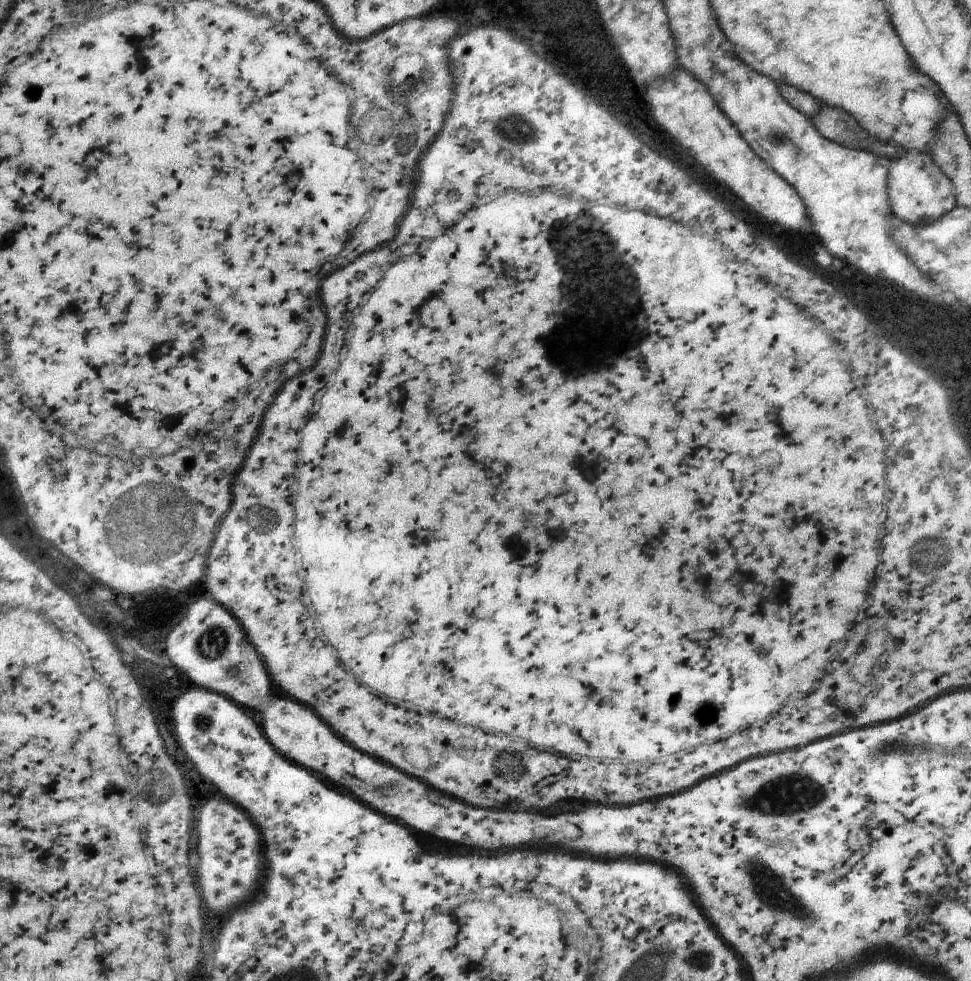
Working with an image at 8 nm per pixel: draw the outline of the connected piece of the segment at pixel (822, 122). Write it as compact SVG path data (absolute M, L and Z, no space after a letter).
M821 104L817 115L809 119L824 138L851 149L868 151L891 160L908 151L895 142L871 135L849 112L832 105Z

